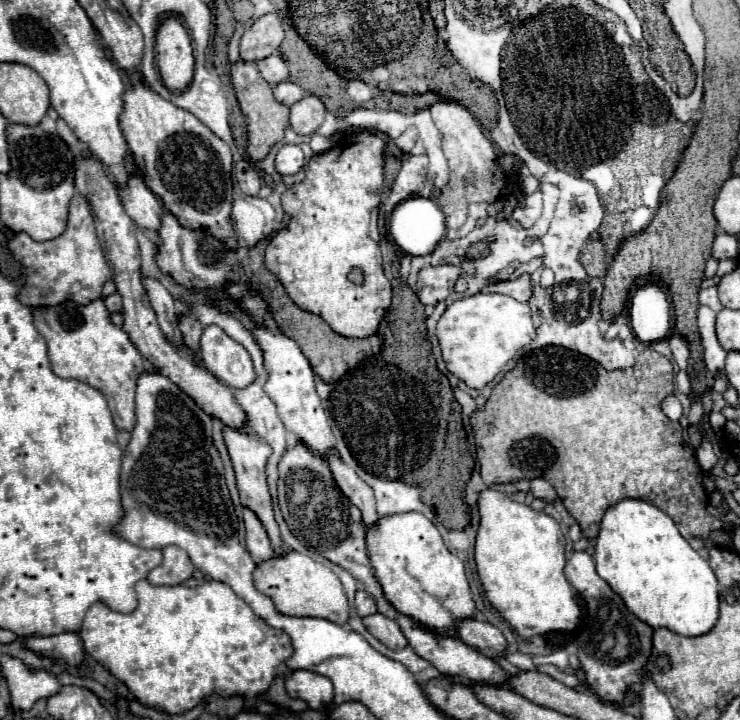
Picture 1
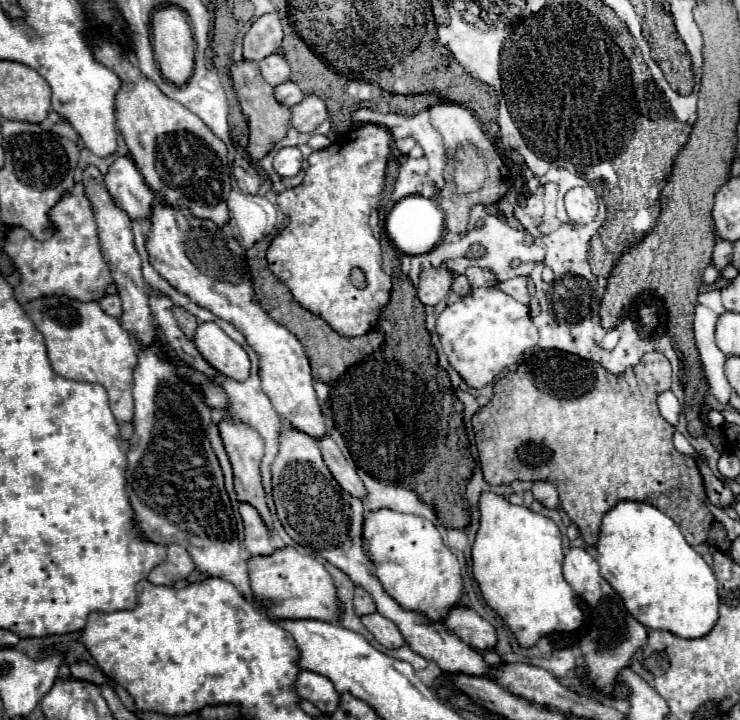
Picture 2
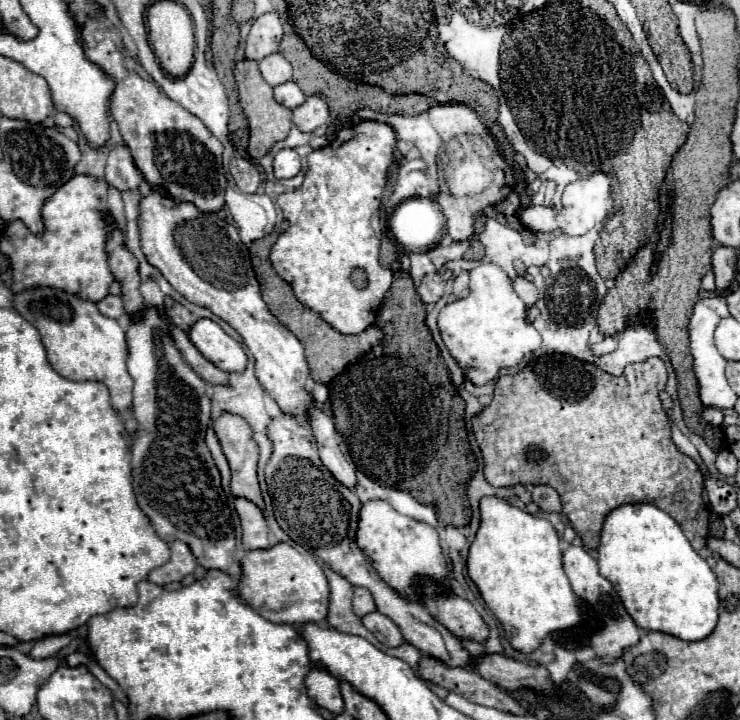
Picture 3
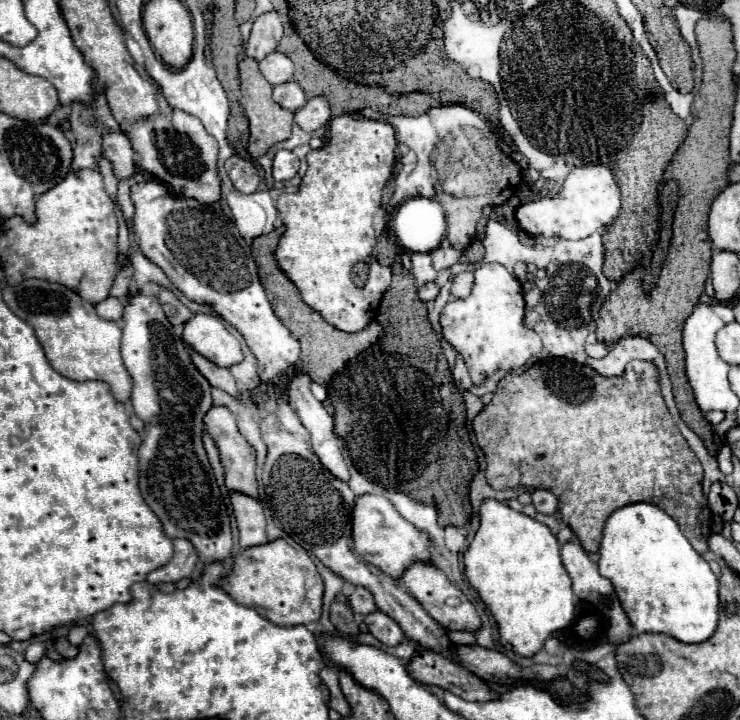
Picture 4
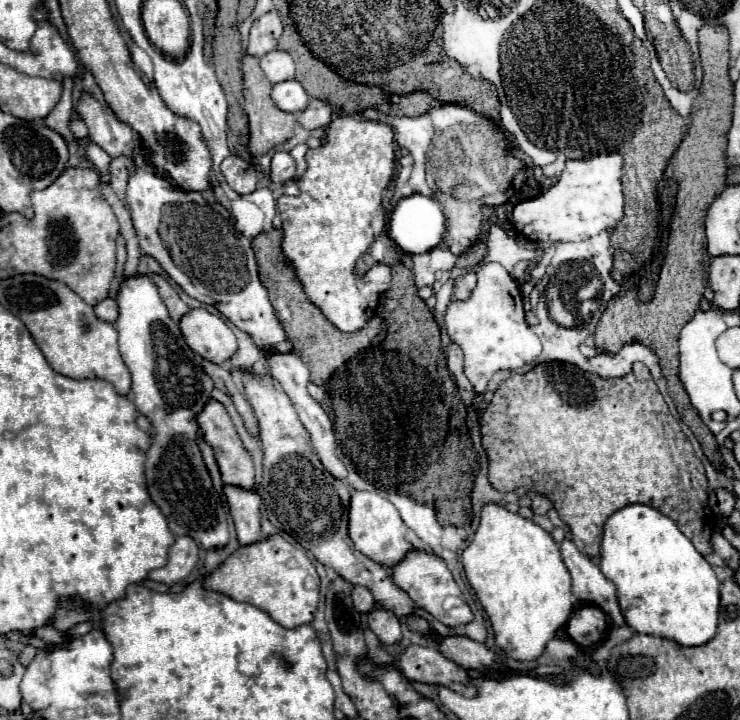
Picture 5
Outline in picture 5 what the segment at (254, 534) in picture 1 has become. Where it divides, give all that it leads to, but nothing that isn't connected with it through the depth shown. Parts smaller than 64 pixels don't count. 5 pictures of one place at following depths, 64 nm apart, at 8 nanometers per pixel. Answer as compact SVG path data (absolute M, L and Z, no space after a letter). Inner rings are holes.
M224 486L224 494L230 506L240 546L260 542L264 538L260 522L260 496L252 490L242 490L238 486Z

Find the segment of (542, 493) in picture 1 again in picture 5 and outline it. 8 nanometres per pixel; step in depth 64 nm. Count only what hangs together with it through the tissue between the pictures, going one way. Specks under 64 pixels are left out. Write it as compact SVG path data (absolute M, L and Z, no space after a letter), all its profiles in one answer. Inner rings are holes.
M536 494L530 508L534 510L534 514L546 514L552 508L552 500L548 496L544 496L544 494Z

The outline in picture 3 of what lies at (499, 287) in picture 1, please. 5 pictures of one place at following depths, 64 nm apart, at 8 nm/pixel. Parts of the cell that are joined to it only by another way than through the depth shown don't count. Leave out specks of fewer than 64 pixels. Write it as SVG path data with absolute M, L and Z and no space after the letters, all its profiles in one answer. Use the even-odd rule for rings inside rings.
M516 276L516 278L512 280L512 286L514 286L516 294L524 300L526 306L532 306L532 304L538 300L538 290L536 290L536 286L534 286L532 282L526 282L524 276Z

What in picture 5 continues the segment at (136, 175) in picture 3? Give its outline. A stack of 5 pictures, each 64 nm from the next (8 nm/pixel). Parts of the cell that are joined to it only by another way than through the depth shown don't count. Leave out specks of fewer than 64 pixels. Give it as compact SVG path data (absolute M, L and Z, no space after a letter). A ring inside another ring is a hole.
M84 94L78 104L78 114L86 122L90 138L110 158L132 158L132 140L136 136L124 122L114 116L112 110L106 110L90 94Z

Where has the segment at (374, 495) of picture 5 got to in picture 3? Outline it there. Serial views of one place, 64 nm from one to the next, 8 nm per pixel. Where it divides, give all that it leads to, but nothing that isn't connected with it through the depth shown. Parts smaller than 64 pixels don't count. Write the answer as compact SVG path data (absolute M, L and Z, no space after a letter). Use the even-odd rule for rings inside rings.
M372 500L362 506L356 542L368 556L380 578L394 592L400 592L400 596L408 600L420 604L420 596L416 596L416 588L412 588L412 580L416 580L416 576L432 576L432 580L440 580L440 584L448 584L450 588L452 562L440 546L438 532L430 524L412 520L410 516L396 512L384 500Z

